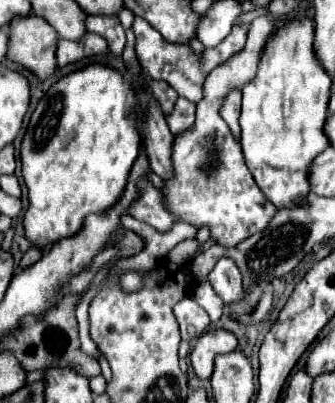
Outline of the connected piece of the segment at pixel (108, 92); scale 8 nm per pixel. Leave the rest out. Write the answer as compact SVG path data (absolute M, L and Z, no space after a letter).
M87 65L85 69L57 81L47 95L43 95L21 141L23 181L29 197L29 207L23 215L23 227L31 245L47 249L55 241L77 235L89 213L101 215L121 199L129 179L127 175L139 155L141 141L137 133L137 121L133 115L129 115L131 107L135 107L135 95L129 81L123 79L119 71L103 65Z

